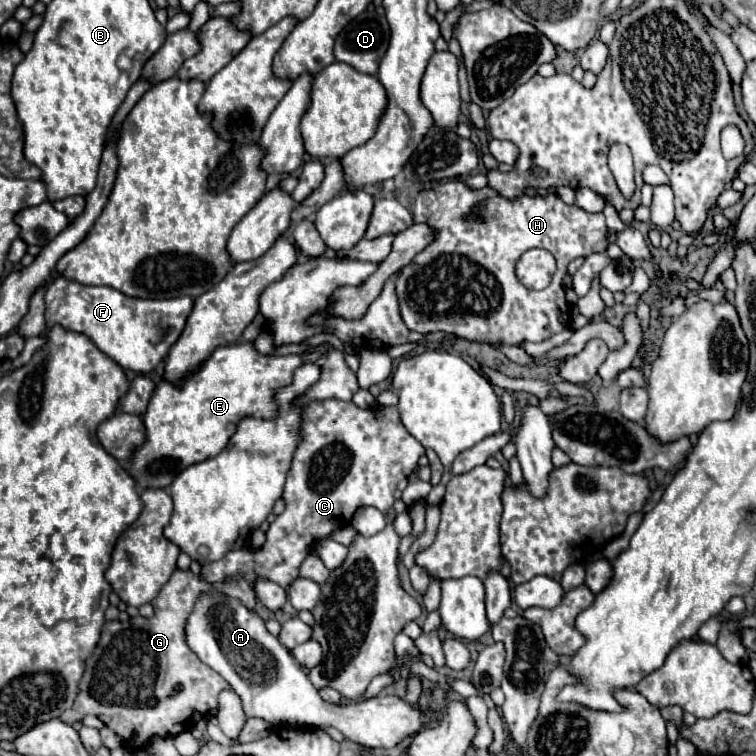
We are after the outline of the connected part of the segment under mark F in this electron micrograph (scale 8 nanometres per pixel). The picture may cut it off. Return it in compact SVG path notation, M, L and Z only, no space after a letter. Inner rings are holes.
M63 276L47 286L45 294L47 328L61 324L69 330L87 334L101 352L111 356L123 370L149 374L167 356L169 348L181 336L189 312L193 310L191 296L169 300L141 300L125 296L109 286L85 286Z

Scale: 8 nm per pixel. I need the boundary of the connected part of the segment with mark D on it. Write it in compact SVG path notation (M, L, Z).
M363 12L335 38L335 58L363 74L377 74L389 44L389 24L375 12Z

